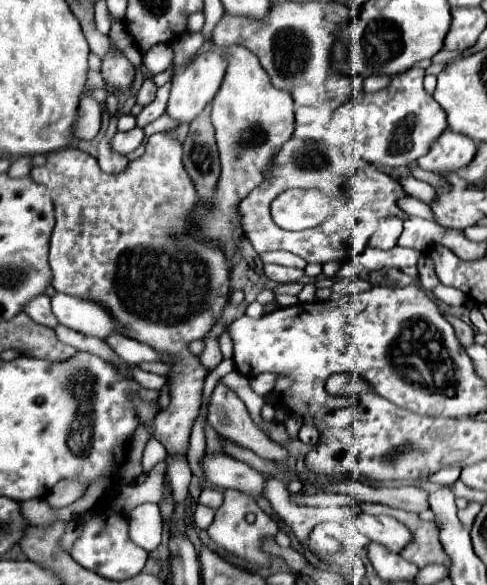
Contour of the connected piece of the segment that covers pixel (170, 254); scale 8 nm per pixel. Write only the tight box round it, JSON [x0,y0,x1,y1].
[30,131,230,455]

